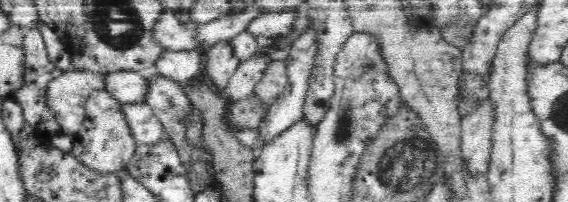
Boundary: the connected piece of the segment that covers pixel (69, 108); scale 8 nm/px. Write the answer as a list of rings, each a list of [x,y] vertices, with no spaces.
[[[67,70],[47,83],[44,103],[59,124],[59,131],[74,136],[86,118],[85,103],[92,90],[103,90],[104,76],[88,71]]]

